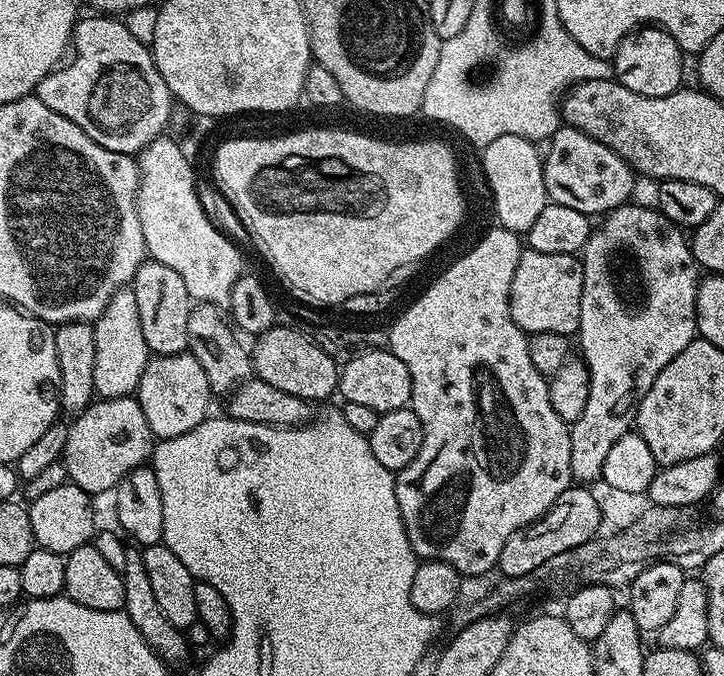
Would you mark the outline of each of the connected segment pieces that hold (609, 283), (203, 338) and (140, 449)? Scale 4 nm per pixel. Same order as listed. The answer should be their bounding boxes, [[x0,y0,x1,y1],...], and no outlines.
[[570,203,702,482],[188,304,253,398],[62,395,154,493]]

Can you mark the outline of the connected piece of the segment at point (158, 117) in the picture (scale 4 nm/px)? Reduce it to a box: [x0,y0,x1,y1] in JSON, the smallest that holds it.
[34,14,173,154]

